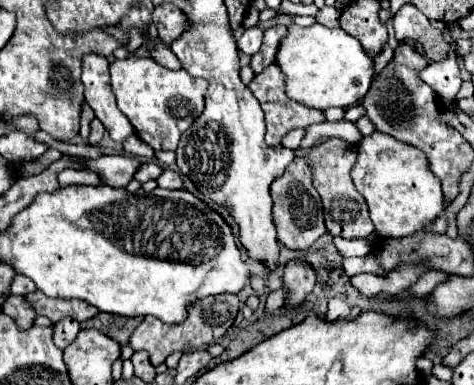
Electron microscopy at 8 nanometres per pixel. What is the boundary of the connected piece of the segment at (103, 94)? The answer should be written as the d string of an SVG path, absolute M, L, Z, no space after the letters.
M92 52L82 58L82 84L88 106L104 124L110 138L116 142L124 142L128 136L132 136L132 126L128 124L128 118L116 108L116 98L112 96L110 88L108 60L104 56Z

